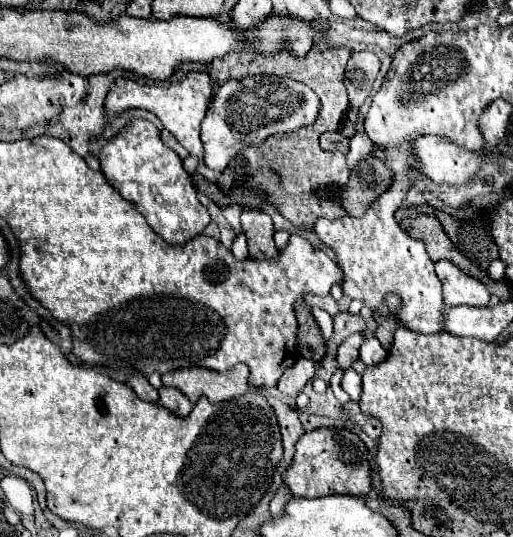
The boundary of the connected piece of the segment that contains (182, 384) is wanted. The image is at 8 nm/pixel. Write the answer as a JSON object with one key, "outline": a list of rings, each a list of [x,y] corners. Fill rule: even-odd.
{"outline":[[[238,363],[230,371],[218,373],[206,367],[186,367],[162,375],[162,383],[178,387],[194,403],[200,395],[206,395],[210,403],[228,401],[236,395],[242,395],[250,389],[248,385],[250,369],[244,363]]]}

